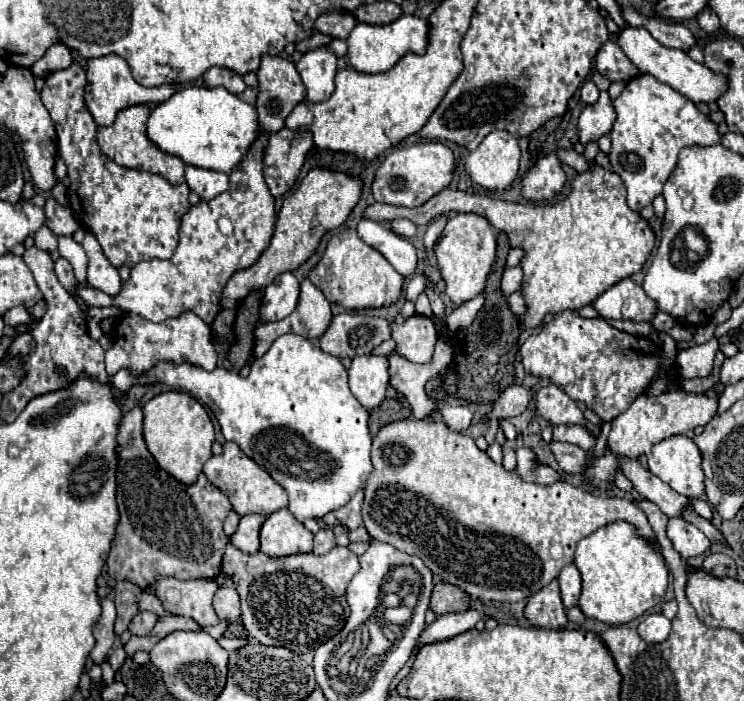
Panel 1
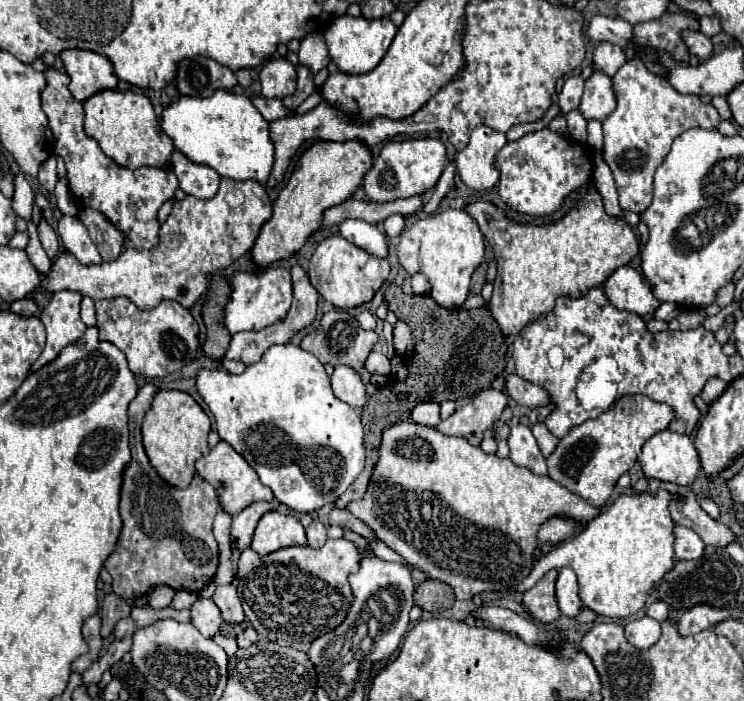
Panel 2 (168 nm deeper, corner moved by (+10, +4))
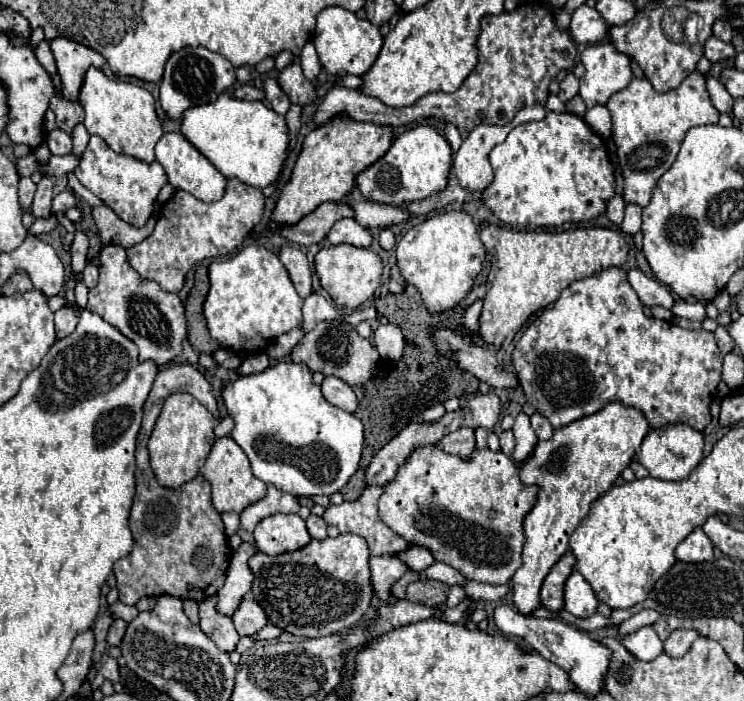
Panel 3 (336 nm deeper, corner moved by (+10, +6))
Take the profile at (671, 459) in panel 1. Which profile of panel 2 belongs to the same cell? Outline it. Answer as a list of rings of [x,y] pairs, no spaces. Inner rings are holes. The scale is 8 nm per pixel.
[[[660,431],[650,437],[638,455],[642,471],[650,479],[692,485],[700,471],[700,457],[690,435]]]

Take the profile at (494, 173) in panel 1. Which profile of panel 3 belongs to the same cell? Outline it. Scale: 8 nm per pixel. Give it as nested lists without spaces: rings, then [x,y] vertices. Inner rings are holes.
[[[478,125],[464,139],[460,151],[454,155],[452,172],[458,177],[460,185],[468,191],[484,191],[492,179],[492,167],[488,161],[488,153],[494,145],[502,143],[512,127],[496,127],[496,125]]]

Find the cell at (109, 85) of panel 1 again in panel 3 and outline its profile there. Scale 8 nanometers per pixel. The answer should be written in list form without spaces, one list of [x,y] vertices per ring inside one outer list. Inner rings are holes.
[[[64,37],[54,39],[50,43],[50,47],[52,47],[54,59],[56,59],[58,73],[62,77],[62,93],[64,93],[64,97],[70,97],[70,99],[78,97],[86,71],[90,67],[102,69],[102,65],[106,63],[104,57],[100,53],[96,53],[94,49],[90,49],[86,45],[78,45]]]

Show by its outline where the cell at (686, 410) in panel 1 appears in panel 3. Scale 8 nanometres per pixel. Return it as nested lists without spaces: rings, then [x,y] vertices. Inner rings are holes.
[[[612,401],[598,413],[582,417],[554,431],[552,439],[538,441],[530,461],[524,461],[520,465],[522,483],[536,483],[540,487],[538,501],[524,521],[526,543],[522,551],[522,567],[510,581],[514,603],[522,615],[530,615],[532,609],[540,607],[538,591],[544,577],[552,565],[568,551],[568,539],[580,521],[590,515],[592,503],[604,495],[614,485],[616,477],[632,463],[648,431],[648,419],[640,409]]]

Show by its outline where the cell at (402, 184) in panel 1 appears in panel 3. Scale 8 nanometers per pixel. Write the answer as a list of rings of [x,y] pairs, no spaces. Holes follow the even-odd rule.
[[[420,125],[402,133],[390,145],[388,153],[356,177],[362,195],[374,203],[400,205],[414,199],[424,199],[446,187],[446,177],[452,165],[452,149],[448,141],[432,127]]]

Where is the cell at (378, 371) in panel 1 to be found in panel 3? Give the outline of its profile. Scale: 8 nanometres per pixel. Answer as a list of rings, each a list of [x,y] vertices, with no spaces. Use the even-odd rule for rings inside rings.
[[[330,375],[322,381],[322,393],[324,393],[326,401],[330,401],[332,405],[338,405],[340,409],[346,409],[350,413],[354,413],[358,407],[358,399],[356,399],[354,389],[334,375]]]

